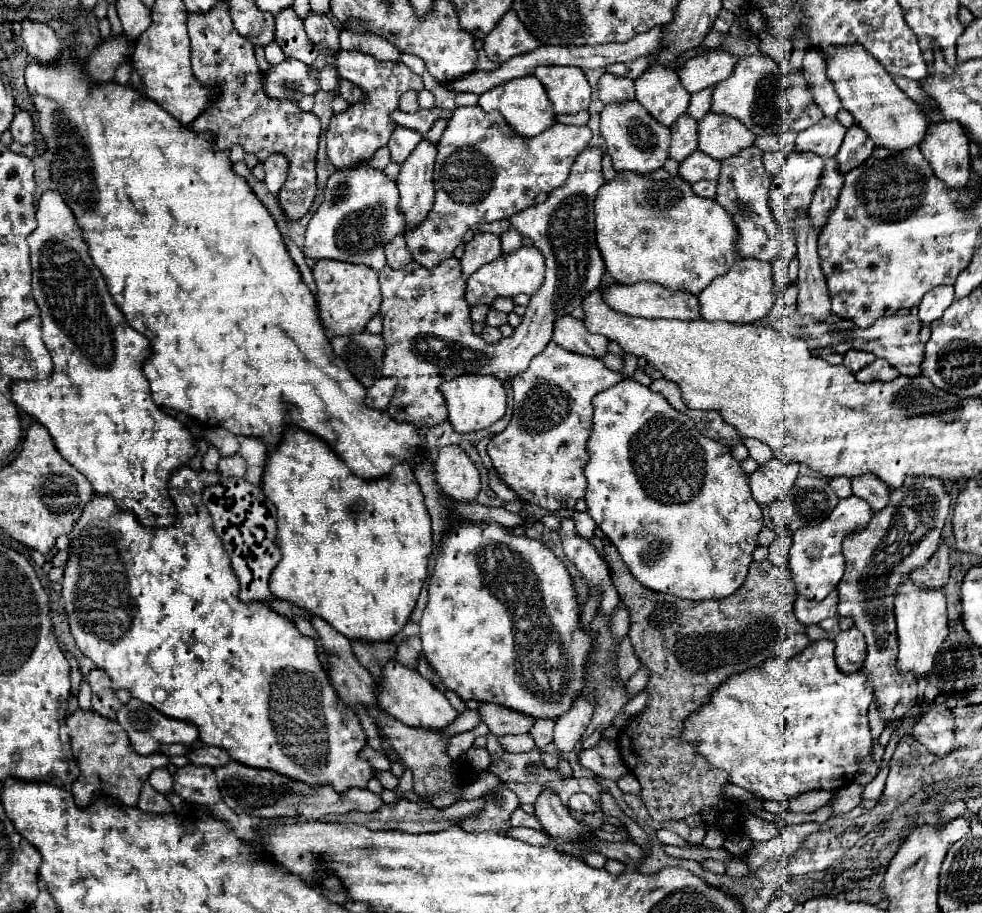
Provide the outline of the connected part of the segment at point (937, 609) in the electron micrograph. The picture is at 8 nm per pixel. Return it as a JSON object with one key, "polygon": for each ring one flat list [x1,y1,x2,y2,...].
{"polygon":[[912,580,898,588,894,602,896,626,898,626,898,672,914,674,926,678,936,662,936,654,948,636,948,616,946,616,946,596,940,590,922,590]]}

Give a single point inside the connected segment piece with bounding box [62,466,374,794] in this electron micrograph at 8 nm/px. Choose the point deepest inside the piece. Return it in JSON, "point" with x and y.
{"point":[157,609]}

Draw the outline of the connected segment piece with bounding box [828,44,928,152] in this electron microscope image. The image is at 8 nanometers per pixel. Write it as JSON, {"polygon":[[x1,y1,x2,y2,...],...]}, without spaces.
{"polygon":[[836,46,836,56,832,56,828,62,828,78,840,94,842,106,854,116,854,122,862,126,876,148,902,152,924,142,928,120,920,106,894,84,892,76,878,66,878,62,862,46]]}

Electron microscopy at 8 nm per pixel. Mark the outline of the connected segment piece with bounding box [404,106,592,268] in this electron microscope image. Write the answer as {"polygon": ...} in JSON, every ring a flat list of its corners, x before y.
{"polygon":[[462,106,454,110,454,116,448,122,440,142,438,154,434,162,434,190,436,202,430,210,428,218,414,230,404,232,412,258,426,268,434,268,444,260,452,258,454,248,462,242,464,234,480,224,512,218,514,214,534,206,534,198,540,192,552,192,562,186,568,178,568,172,576,160,576,156,588,146,592,132,588,126,564,126,554,124,536,138,520,138,508,122,498,112,484,112,480,106]]}

